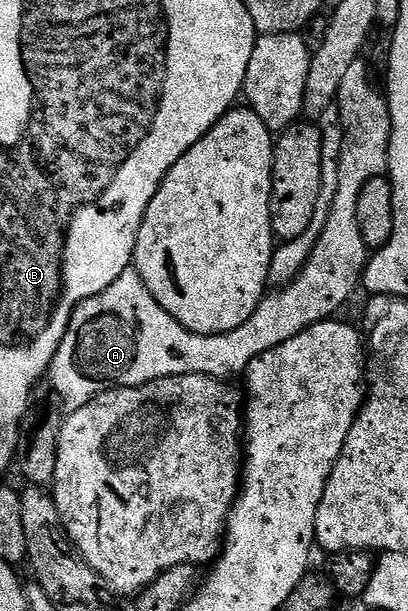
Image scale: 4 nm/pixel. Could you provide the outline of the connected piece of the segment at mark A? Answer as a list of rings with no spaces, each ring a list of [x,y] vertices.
[[[362,57],[352,61],[352,69],[345,74],[344,81],[340,81],[336,106],[340,113],[344,141],[340,149],[336,201],[332,201],[324,233],[320,233],[304,269],[300,269],[296,278],[278,289],[275,295],[267,294],[252,317],[236,333],[225,335],[197,335],[184,329],[184,325],[180,325],[180,321],[171,317],[159,305],[156,297],[152,297],[138,272],[128,269],[103,291],[75,307],[68,329],[50,363],[48,379],[54,382],[59,395],[57,398],[67,412],[88,405],[97,395],[109,391],[111,387],[139,387],[173,375],[230,377],[233,371],[241,372],[255,355],[263,355],[268,349],[287,343],[301,331],[307,331],[313,323],[323,322],[339,314],[337,311],[349,301],[350,294],[360,287],[368,262],[368,248],[360,233],[360,221],[356,221],[356,201],[360,201],[360,189],[364,189],[370,179],[385,176],[390,162],[390,110],[385,94],[370,84],[370,71],[365,65],[365,58]]]

